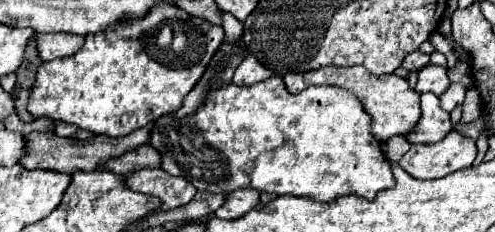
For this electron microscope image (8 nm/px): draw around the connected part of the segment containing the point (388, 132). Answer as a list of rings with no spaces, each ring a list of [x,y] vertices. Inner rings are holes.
[[[355,65],[355,67],[323,67],[323,69],[315,69],[315,71],[307,71],[307,73],[287,73],[283,77],[283,81],[285,81],[289,93],[301,93],[309,85],[317,85],[317,87],[335,85],[335,87],[351,91],[363,103],[365,111],[371,113],[371,117],[373,117],[371,131],[373,131],[375,139],[379,139],[379,141],[387,141],[393,135],[403,135],[403,137],[409,135],[411,131],[415,131],[415,127],[421,119],[419,93],[409,87],[407,79],[401,79],[395,73],[375,77],[361,65]]]

